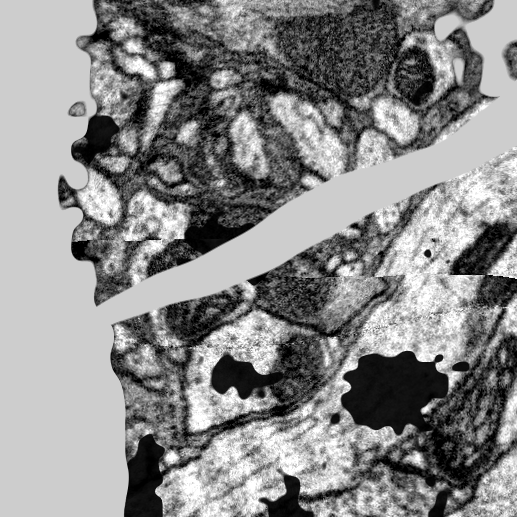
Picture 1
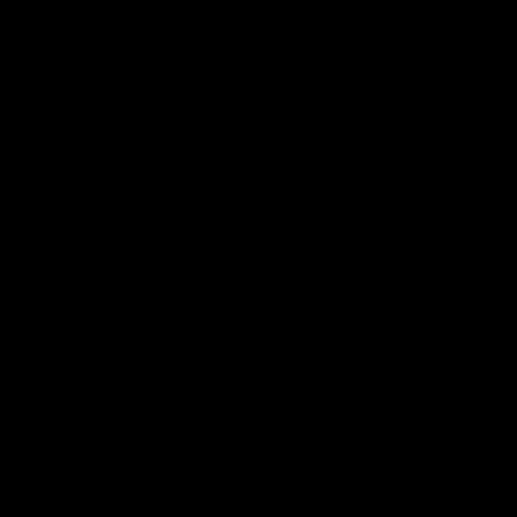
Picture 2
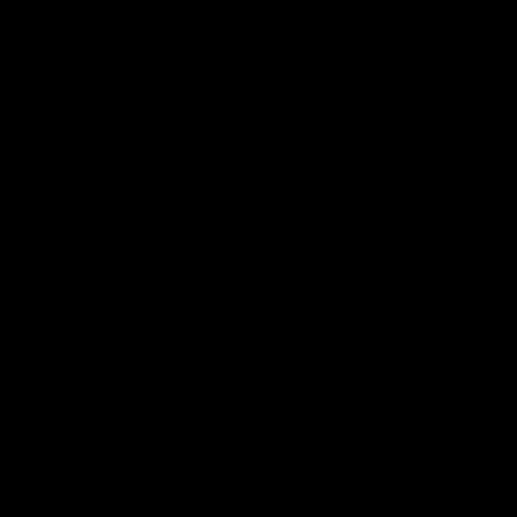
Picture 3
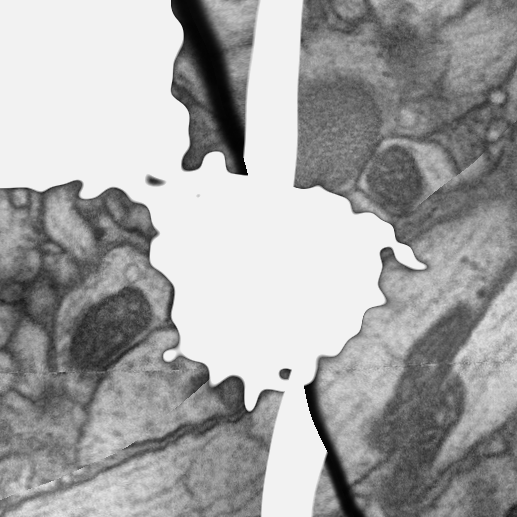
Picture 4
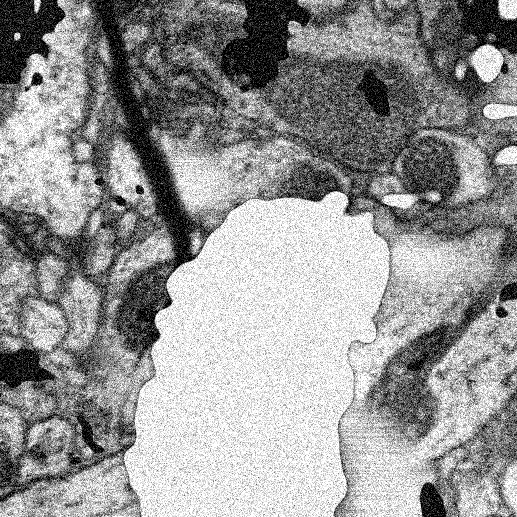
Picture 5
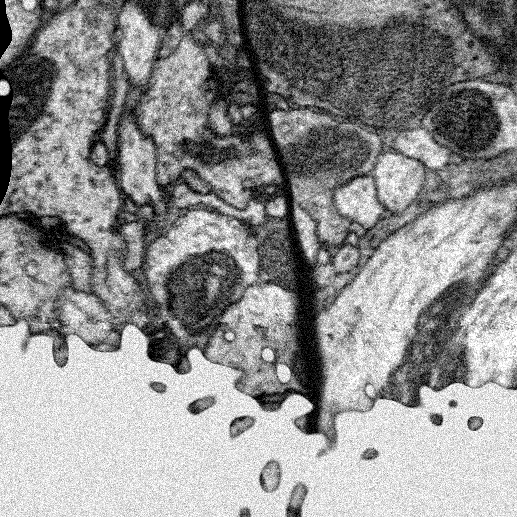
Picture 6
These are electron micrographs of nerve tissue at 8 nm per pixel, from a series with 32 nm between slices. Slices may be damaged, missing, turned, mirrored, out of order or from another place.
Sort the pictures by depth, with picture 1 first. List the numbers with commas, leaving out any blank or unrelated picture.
1, 4, 5, 6

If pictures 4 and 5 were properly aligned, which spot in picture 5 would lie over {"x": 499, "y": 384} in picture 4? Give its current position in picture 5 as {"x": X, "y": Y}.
{"x": 470, "y": 402}

